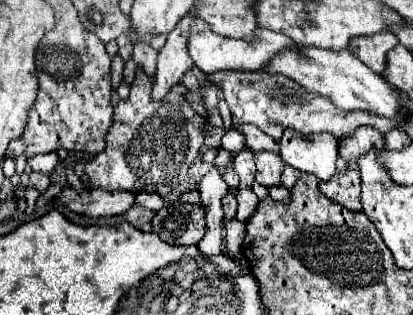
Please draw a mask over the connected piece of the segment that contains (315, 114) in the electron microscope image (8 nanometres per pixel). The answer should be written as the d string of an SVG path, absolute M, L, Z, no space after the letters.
M255 75L253 83L241 89L239 99L241 99L241 105L237 109L237 115L233 115L233 125L231 125L229 131L225 131L225 135L221 139L221 147L225 151L229 151L233 159L237 157L239 151L245 149L245 135L243 135L243 131L239 131L239 127L245 125L245 123L251 123L251 125L259 127L263 133L267 133L269 137L273 137L277 141L281 139L281 133L283 133L285 127L293 127L301 135L329 131L337 139L347 137L359 125L371 125L371 127L379 129L381 133L389 131L389 121L387 119L373 119L373 115L341 111L339 107L333 107L333 103L329 103L329 99L321 99L321 95L307 93L295 81L291 81L287 77L279 77L279 75Z

